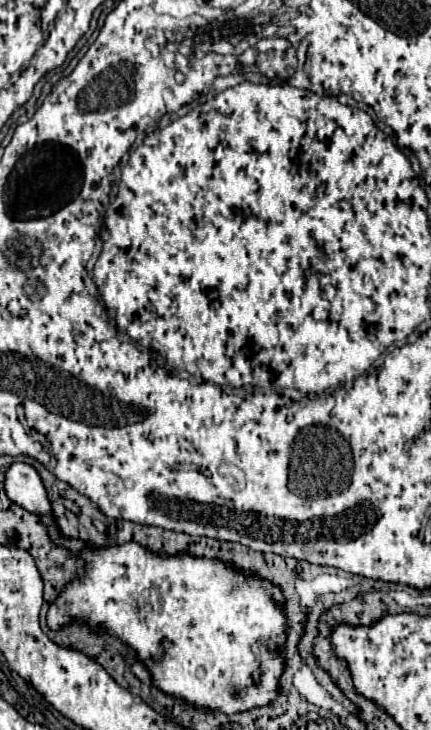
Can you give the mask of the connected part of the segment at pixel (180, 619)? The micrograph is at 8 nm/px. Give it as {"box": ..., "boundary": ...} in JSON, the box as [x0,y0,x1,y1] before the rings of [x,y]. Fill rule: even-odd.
{"box":[4,462,286,714],"boundary":[[[14,462],[14,464],[8,468],[4,486],[6,486],[6,494],[8,494],[8,498],[10,498],[12,502],[20,504],[22,508],[26,508],[26,510],[30,510],[30,512],[34,512],[34,514],[38,514],[38,516],[42,518],[42,522],[44,522],[44,526],[48,528],[50,538],[52,538],[54,544],[66,546],[68,550],[78,552],[78,554],[88,562],[86,568],[84,568],[84,574],[80,576],[80,580],[70,582],[70,584],[64,588],[64,592],[60,594],[60,598],[50,606],[50,610],[48,610],[48,626],[50,626],[52,630],[58,630],[58,628],[60,628],[64,622],[68,622],[68,620],[84,620],[84,622],[88,622],[88,624],[94,626],[94,628],[102,628],[102,630],[106,630],[106,632],[118,636],[124,644],[128,644],[130,648],[136,650],[136,656],[138,656],[138,658],[146,664],[146,668],[150,670],[152,682],[154,682],[162,692],[172,694],[172,696],[180,696],[180,698],[188,700],[188,704],[198,706],[198,708],[208,706],[208,708],[212,708],[212,710],[222,710],[222,712],[226,712],[226,714],[232,714],[232,712],[248,710],[248,708],[254,708],[254,706],[264,706],[264,704],[272,702],[272,700],[278,696],[278,680],[280,680],[280,676],[282,676],[282,660],[280,660],[276,654],[272,654],[270,644],[280,644],[280,642],[284,642],[284,636],[286,636],[286,618],[282,616],[280,608],[278,608],[278,606],[274,604],[274,600],[272,600],[272,592],[276,590],[276,586],[272,586],[270,582],[258,580],[258,578],[246,578],[242,572],[236,572],[236,570],[232,570],[232,566],[222,564],[222,562],[218,562],[218,560],[192,558],[192,556],[188,556],[188,554],[176,556],[176,558],[160,558],[160,556],[150,554],[148,550],[144,550],[142,546],[138,546],[138,544],[134,544],[134,542],[124,544],[124,546],[104,548],[104,550],[88,550],[88,548],[84,546],[82,540],[68,540],[68,538],[58,536],[58,530],[56,530],[54,520],[52,520],[52,516],[50,516],[50,502],[48,502],[44,484],[42,484],[38,472],[34,470],[34,466],[30,466],[30,464],[26,464],[26,462]],[[234,576],[244,578],[244,600],[238,600],[238,594],[234,594],[234,592],[236,592],[236,590],[234,590]],[[258,636],[266,638],[266,642],[268,642],[268,652],[266,652],[266,654],[260,654],[260,656],[252,654],[252,650],[250,650],[250,644],[252,644]],[[256,676],[260,676],[260,684],[258,684],[258,686],[254,684],[254,678],[256,678]]]}

